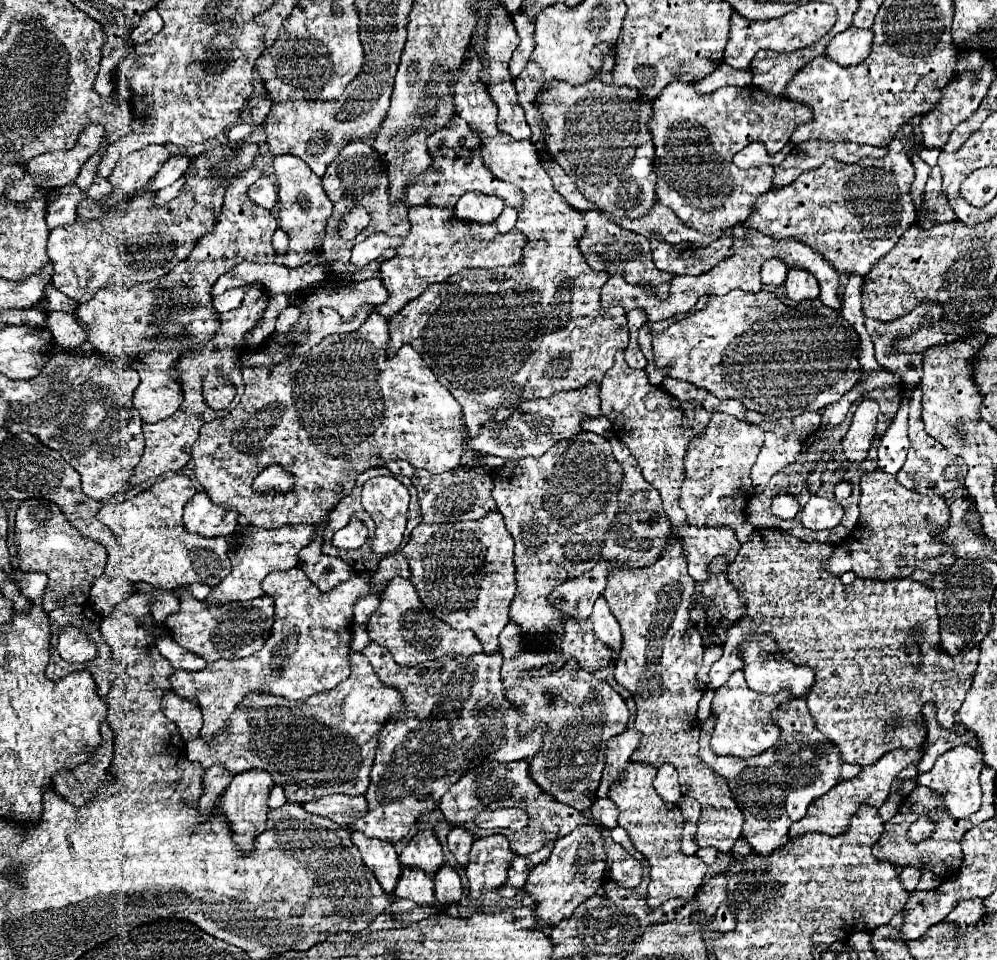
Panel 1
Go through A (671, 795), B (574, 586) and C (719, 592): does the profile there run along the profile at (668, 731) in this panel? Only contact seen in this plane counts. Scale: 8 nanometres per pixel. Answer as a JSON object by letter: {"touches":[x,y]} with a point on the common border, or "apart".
{"A":{"touches":[677,775]},"B":{"touches":[606,581]},"C":{"touches":[691,606]}}

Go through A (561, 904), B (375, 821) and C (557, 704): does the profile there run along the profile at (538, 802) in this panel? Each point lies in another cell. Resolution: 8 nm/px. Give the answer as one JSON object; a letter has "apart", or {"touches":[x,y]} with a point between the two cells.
{"A":{"touches":[571,831]},"B":{"touches":[474,769]},"C":{"touches":[550,795]}}

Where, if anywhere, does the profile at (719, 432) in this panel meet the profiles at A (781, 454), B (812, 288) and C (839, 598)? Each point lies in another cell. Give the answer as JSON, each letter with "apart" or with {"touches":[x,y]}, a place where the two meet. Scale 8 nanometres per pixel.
{"A":{"touches":[755,462]},"B":"apart","C":{"touches":[751,538]}}

